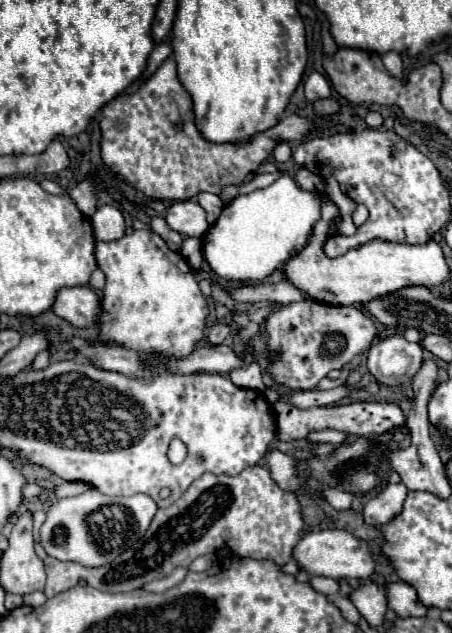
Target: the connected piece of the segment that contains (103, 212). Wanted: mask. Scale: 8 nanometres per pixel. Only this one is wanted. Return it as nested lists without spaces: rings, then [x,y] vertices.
[[[102,205],[90,219],[96,241],[116,241],[124,235],[124,217],[114,205]]]

